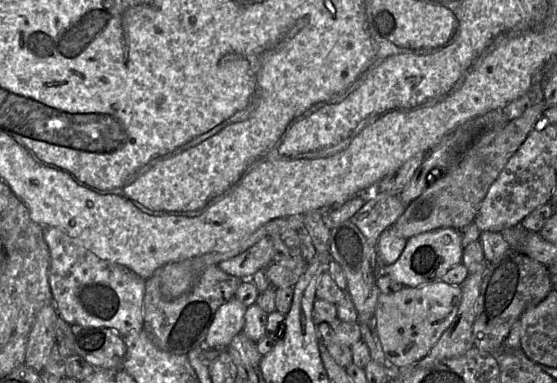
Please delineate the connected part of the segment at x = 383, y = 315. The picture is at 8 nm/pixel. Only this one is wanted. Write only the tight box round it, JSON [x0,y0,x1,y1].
[375,281,461,367]

